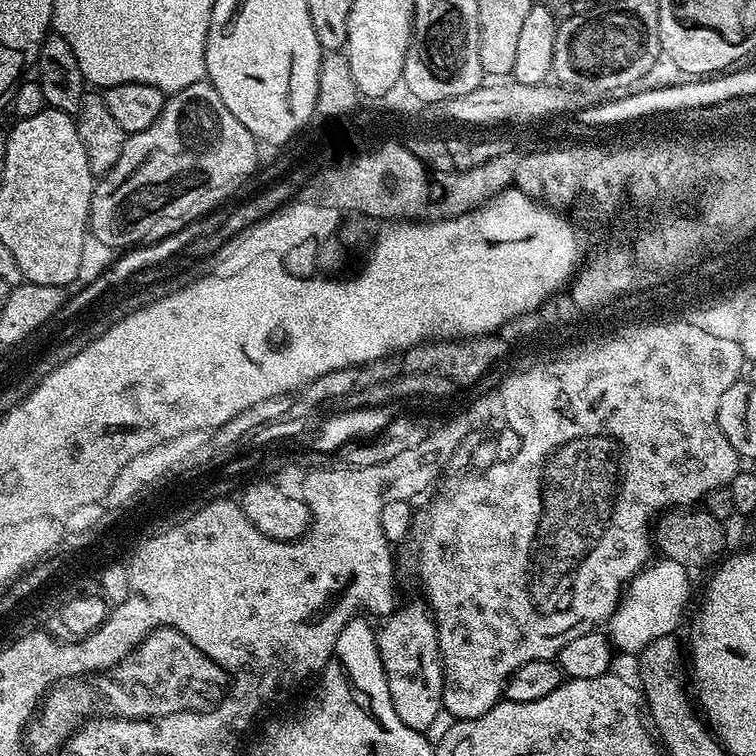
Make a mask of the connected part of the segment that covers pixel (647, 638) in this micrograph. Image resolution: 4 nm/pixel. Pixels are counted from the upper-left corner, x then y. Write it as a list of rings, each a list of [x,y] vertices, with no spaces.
[[[663,557],[647,565],[630,580],[615,611],[609,616],[606,632],[617,651],[637,655],[650,642],[673,635],[690,598],[690,570],[680,562]]]

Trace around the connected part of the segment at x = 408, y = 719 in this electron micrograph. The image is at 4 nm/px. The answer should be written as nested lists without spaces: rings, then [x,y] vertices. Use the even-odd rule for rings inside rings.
[[[419,603],[404,604],[401,608],[399,605],[394,614],[381,623],[385,624],[379,625],[376,645],[382,658],[394,714],[398,714],[410,730],[425,733],[444,706],[444,664],[440,661],[436,621],[427,603]]]

